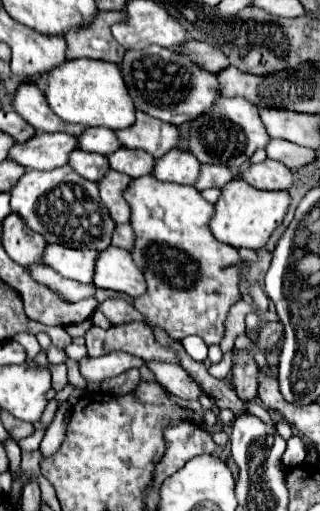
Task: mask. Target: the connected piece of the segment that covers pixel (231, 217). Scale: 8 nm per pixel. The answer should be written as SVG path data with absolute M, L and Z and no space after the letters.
M240 177L232 179L222 187L218 201L214 203L214 215L210 219L212 235L232 247L260 249L266 245L270 233L282 223L286 209L290 203L290 195L286 191L260 191L242 181Z

